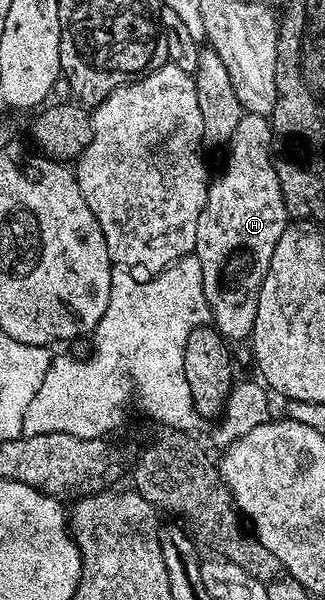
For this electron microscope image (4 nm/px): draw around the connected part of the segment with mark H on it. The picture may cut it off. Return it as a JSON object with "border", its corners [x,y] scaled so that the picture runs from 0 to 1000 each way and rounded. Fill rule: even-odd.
{"border":[[[757,188],[735,198],[735,212],[723,212],[723,225],[711,225],[689,255],[692,277],[680,282],[680,295],[658,293],[646,300],[643,330],[631,333],[631,343],[612,358],[612,378],[600,378],[600,427],[625,445],[625,492],[655,527],[649,540],[695,570],[720,572],[717,568],[742,568],[751,562],[757,567],[775,557],[785,518],[797,512],[797,485],[834,445],[846,405],[858,405],[858,392],[871,392],[895,363],[871,338],[871,318],[858,312],[846,230],[828,195]]]}

